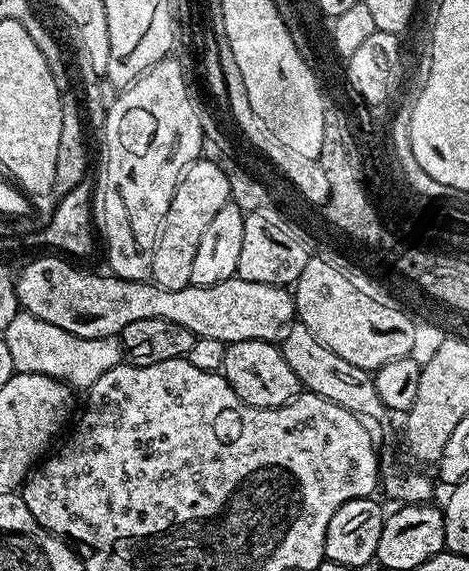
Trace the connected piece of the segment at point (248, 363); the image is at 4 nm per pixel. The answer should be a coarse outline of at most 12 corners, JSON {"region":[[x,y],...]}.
{"region":[[270,340],[227,345],[221,374],[249,406],[280,408],[301,391]]}

